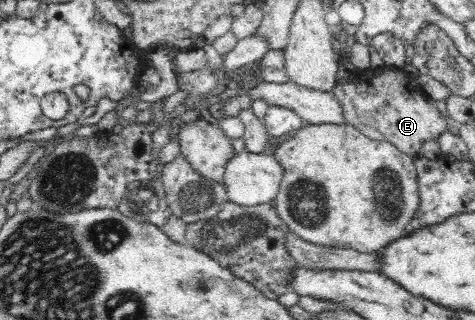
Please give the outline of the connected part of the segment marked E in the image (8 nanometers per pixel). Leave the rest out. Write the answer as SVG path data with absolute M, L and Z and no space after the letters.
M385 67L380 75L367 70L361 76L357 76L353 82L347 82L343 85L338 83L333 92L342 105L346 122L359 130L359 133L371 140L390 143L403 154L411 157L420 155L422 146L426 141L436 141L442 135L450 133L449 128L452 125L458 125L448 113L440 112L433 105L433 100L425 95L417 79L407 74L405 70Z

